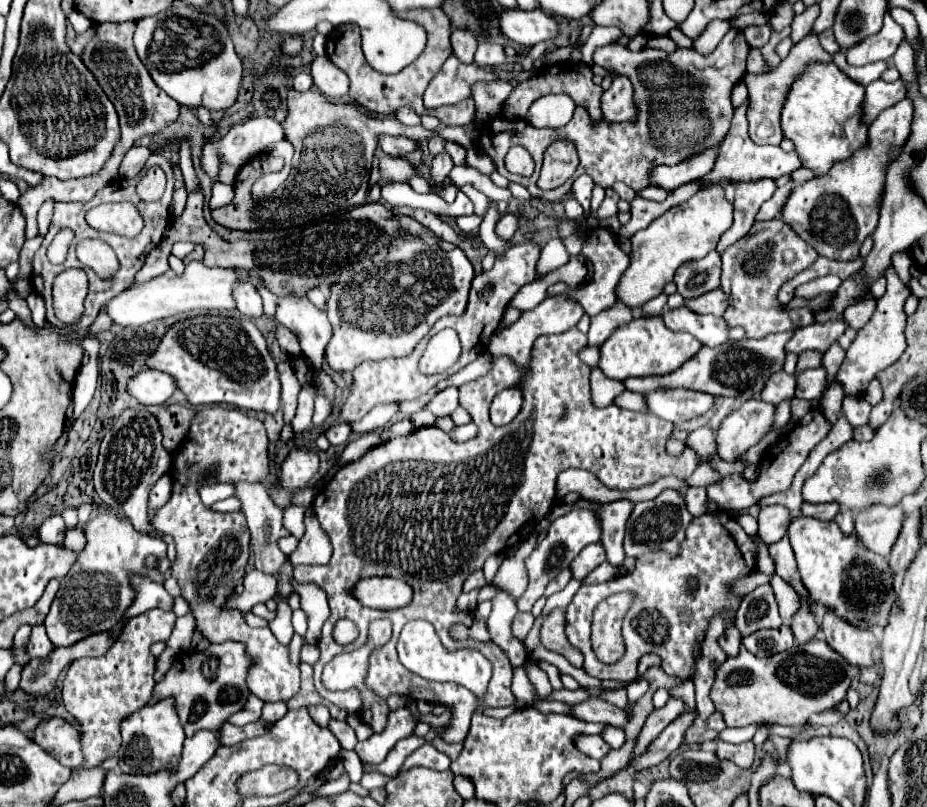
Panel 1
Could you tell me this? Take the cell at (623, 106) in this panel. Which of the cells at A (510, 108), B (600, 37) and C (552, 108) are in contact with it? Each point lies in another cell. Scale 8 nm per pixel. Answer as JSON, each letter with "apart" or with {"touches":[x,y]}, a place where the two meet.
{"A":{"touches":[600,106]},"B":"apart","C":"apart"}

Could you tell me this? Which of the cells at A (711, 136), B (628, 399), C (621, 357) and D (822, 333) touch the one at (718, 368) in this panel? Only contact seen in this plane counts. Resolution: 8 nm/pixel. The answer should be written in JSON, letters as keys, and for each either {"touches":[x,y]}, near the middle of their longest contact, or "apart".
{"A":"apart","B":{"touches":[634,391]},"C":{"touches":[666,374]},"D":{"touches":[787,342]}}

